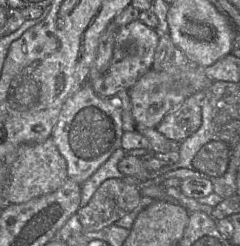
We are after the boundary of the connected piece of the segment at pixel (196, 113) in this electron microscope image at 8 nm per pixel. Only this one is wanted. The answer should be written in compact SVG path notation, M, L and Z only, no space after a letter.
M199 91L166 114L155 127L158 132L178 143L196 132L202 122L204 93Z

